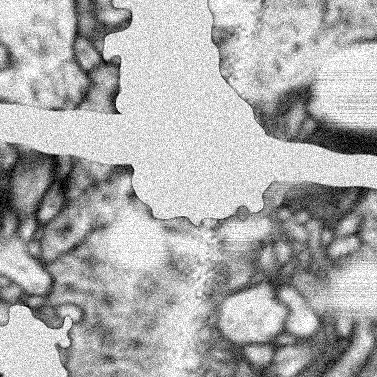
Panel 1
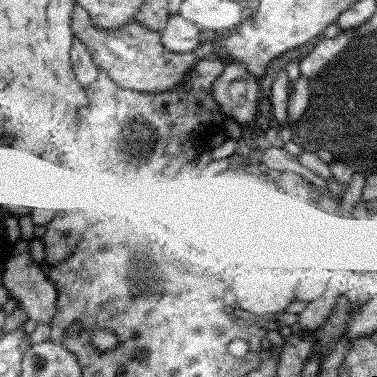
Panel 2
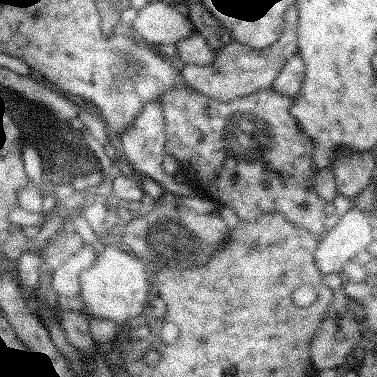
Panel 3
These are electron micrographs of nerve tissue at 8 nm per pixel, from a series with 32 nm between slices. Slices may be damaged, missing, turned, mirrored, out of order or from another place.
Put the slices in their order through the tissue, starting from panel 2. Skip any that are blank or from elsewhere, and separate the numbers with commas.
2, 1, 3

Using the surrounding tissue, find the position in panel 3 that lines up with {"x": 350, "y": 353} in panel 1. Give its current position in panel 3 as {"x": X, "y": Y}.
{"x": 20, "y": 306}

